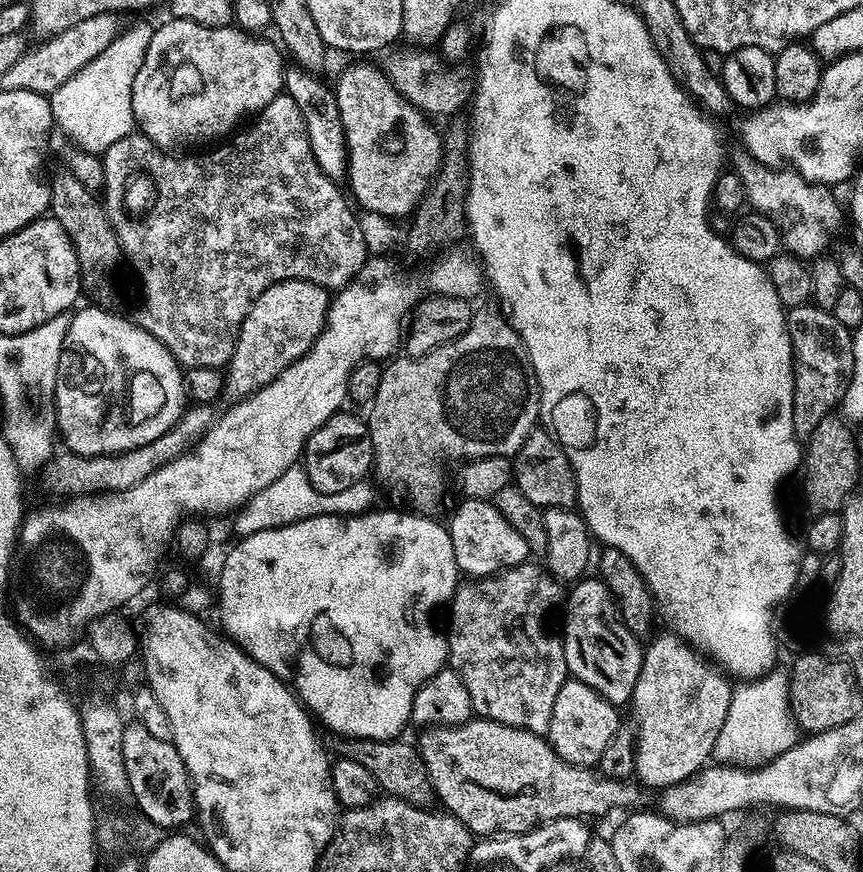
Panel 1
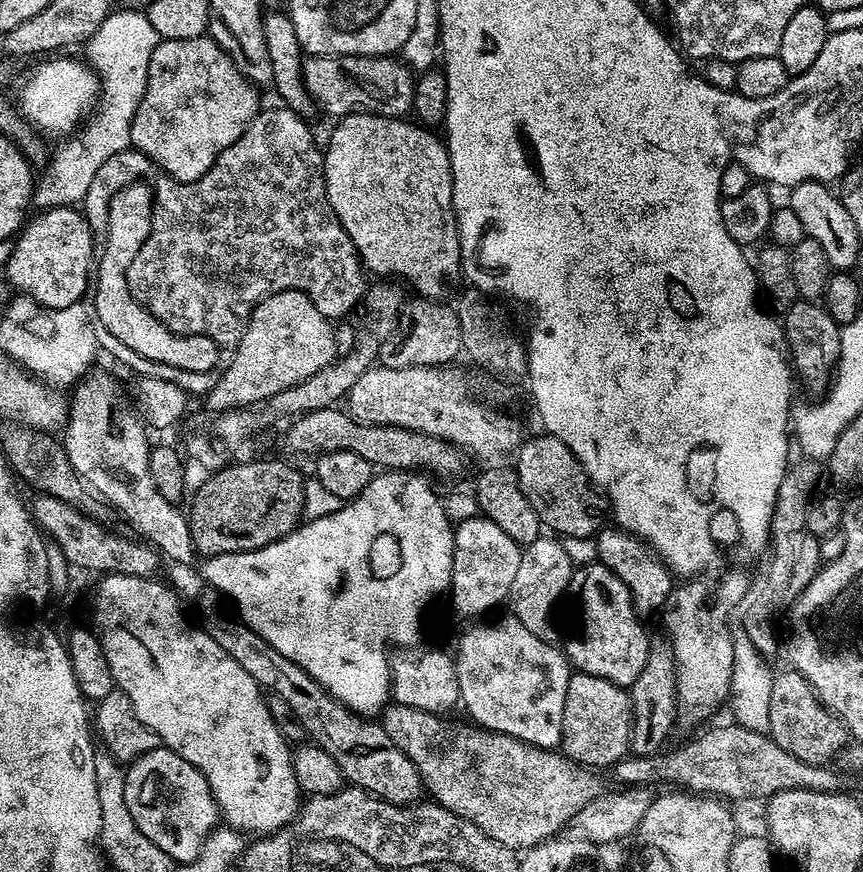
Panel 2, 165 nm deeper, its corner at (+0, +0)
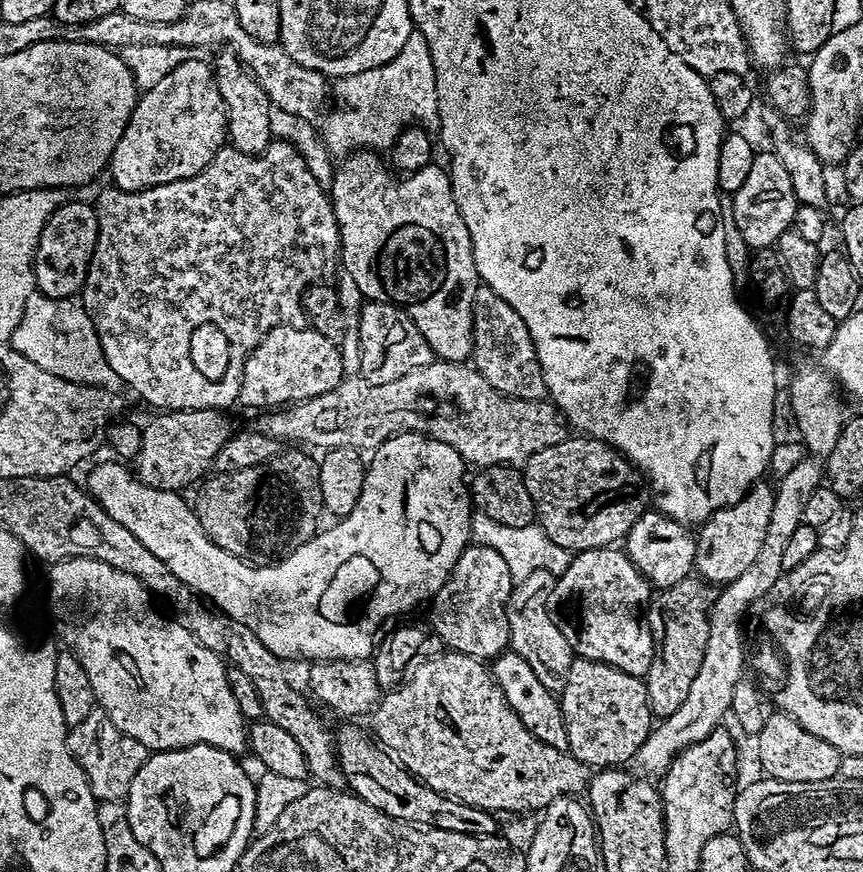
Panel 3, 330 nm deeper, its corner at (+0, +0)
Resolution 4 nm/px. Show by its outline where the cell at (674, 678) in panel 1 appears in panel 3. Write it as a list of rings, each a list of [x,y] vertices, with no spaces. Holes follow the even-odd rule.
[[[753,483],[747,489],[748,496],[742,497],[737,504],[729,508],[717,507],[703,521],[701,532],[696,536],[695,571],[701,572],[715,586],[729,584],[738,574],[743,574],[762,548],[762,538],[766,538],[766,525],[770,523],[770,510],[774,506],[774,488],[771,483],[759,483]]]

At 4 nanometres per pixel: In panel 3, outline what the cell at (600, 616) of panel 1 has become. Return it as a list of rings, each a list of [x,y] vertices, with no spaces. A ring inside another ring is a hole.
[[[609,546],[575,553],[566,570],[557,575],[556,585],[548,599],[548,611],[554,623],[560,626],[564,637],[572,643],[572,651],[577,657],[597,660],[631,676],[644,678],[648,675],[650,662],[656,653],[652,633],[646,627],[642,615],[649,603],[650,585],[630,562],[627,551],[620,549],[619,552],[618,549],[619,547]]]

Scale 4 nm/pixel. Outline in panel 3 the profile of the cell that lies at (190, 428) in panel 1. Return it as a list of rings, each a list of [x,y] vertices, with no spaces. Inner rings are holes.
[[[310,326],[284,327],[272,328],[261,338],[259,346],[243,357],[244,373],[239,373],[238,376],[241,405],[245,404],[248,408],[260,408],[259,410],[267,409],[269,406],[288,406],[293,402],[309,400],[318,394],[326,394],[337,388],[344,379],[346,369],[344,369],[344,360],[340,357],[341,349],[337,344],[330,342],[330,338],[322,338],[322,334],[318,334]]]

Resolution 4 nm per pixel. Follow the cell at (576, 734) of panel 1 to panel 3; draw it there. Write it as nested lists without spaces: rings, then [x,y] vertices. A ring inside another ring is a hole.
[[[573,659],[559,702],[564,712],[568,751],[596,770],[627,765],[624,763],[635,757],[654,727],[647,683],[597,660]]]

